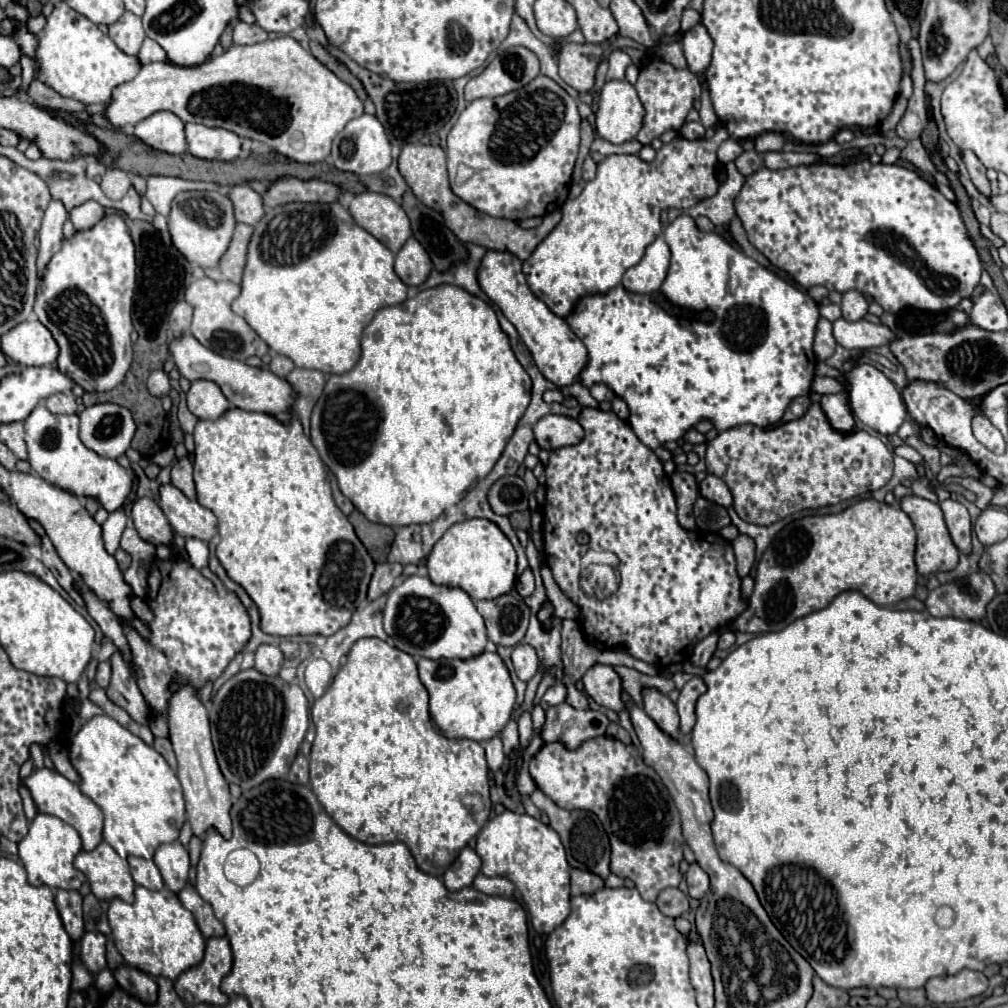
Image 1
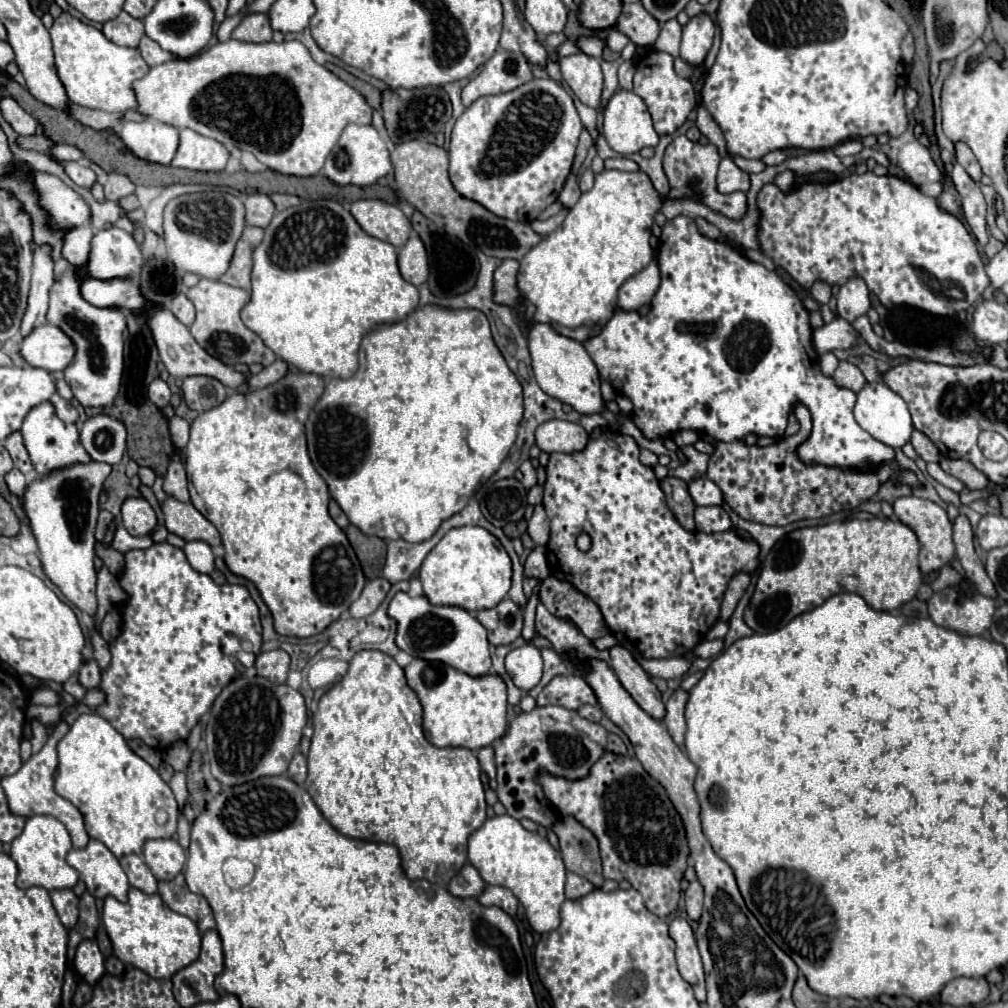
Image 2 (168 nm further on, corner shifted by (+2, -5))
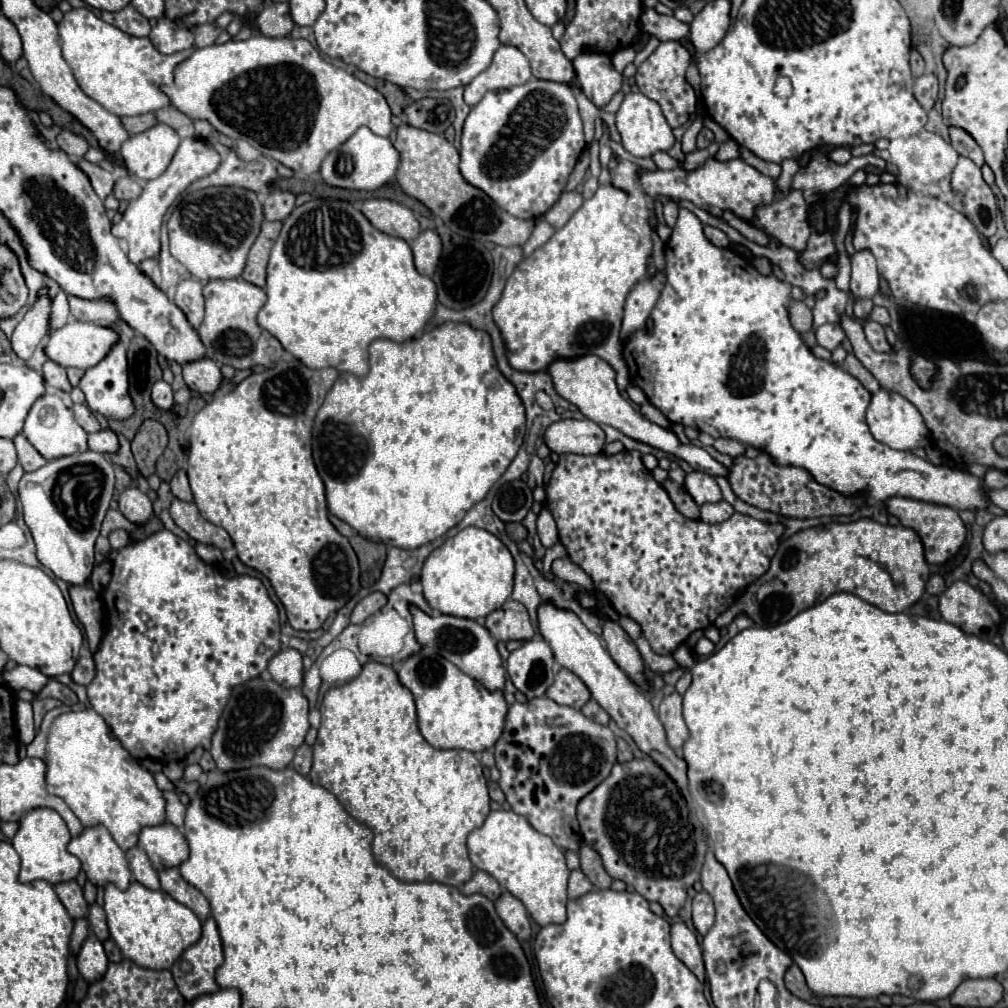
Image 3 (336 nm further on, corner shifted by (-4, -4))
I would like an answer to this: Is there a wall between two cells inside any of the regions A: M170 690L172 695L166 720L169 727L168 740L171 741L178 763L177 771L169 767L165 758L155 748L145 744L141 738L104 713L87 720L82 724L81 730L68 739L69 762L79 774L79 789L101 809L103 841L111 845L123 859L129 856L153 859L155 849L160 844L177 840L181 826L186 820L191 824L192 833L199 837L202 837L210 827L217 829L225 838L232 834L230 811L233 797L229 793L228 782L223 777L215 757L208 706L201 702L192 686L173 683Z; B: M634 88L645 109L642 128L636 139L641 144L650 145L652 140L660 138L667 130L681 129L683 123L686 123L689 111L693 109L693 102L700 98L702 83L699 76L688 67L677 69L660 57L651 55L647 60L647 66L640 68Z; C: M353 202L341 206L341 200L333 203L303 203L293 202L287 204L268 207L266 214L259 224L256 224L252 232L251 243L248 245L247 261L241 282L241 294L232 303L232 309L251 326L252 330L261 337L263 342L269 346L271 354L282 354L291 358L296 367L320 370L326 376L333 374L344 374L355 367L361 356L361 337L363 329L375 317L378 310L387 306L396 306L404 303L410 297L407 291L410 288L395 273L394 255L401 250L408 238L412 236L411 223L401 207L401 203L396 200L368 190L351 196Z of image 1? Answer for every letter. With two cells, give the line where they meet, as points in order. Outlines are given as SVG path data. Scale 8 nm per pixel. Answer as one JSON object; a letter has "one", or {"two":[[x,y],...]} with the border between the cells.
{"A":{"two":[[176,771],[175,774],[182,790],[185,817],[187,819]]},"B":"one","C":{"two":[[347,205],[348,212],[352,218],[394,254]]}}

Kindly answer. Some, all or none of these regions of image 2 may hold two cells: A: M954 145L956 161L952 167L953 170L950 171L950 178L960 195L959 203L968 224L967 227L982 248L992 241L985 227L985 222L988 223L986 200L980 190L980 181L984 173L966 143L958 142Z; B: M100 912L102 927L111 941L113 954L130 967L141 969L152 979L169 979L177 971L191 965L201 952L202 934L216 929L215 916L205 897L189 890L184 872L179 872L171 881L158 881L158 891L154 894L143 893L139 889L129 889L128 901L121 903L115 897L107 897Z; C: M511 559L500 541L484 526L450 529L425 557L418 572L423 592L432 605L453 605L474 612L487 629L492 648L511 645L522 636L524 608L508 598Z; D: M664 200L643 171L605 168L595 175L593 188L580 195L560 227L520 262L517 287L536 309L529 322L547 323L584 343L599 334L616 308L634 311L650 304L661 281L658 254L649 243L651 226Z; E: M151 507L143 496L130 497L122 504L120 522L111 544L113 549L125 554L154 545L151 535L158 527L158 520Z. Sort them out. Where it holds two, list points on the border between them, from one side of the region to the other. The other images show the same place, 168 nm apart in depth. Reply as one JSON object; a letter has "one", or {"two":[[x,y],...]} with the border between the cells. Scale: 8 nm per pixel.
{"A":{"two":[[955,161],[966,173],[979,184]]},"B":{"two":[[157,892],[170,908],[186,915],[202,933]]},"C":{"two":[[506,597],[503,597],[493,606],[483,608],[475,613]]},"D":{"two":[[656,252],[645,266],[629,276],[618,287],[618,307]]},"E":{"two":[[120,522],[135,536],[150,536]]}}

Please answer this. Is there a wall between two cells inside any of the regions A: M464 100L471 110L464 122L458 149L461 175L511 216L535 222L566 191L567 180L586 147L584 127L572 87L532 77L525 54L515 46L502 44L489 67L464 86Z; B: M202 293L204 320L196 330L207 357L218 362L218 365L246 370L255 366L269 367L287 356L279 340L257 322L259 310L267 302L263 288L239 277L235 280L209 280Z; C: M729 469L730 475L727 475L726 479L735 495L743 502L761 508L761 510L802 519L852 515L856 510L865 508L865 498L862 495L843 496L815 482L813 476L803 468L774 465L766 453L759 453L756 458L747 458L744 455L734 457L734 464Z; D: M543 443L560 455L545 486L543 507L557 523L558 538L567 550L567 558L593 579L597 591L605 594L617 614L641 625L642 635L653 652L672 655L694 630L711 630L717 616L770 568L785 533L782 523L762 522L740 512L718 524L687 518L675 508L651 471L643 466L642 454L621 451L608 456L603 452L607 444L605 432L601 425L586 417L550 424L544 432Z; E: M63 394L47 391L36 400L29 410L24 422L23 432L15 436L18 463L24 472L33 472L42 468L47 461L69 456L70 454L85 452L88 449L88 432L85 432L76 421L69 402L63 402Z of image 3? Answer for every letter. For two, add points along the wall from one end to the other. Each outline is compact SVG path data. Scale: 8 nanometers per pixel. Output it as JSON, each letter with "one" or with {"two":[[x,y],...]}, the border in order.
{"A":{"two":[[531,78],[524,83],[503,89],[489,90],[471,107]]},"B":"one","C":"one","D":{"two":[[602,452],[593,454],[564,452],[560,455]]},"E":{"two":[[23,432],[26,439],[47,460]]}}

